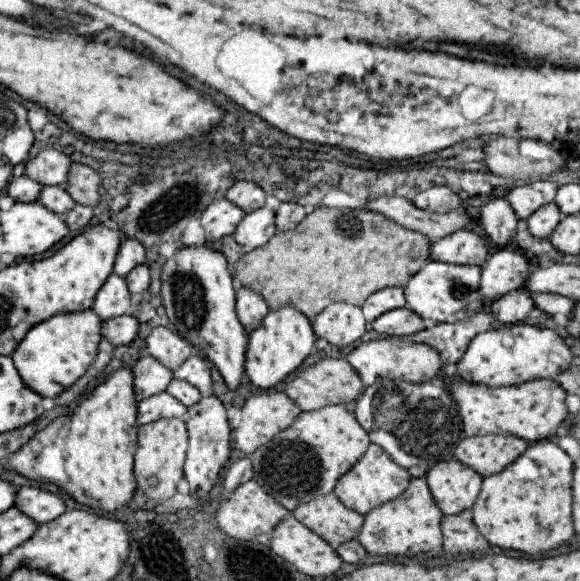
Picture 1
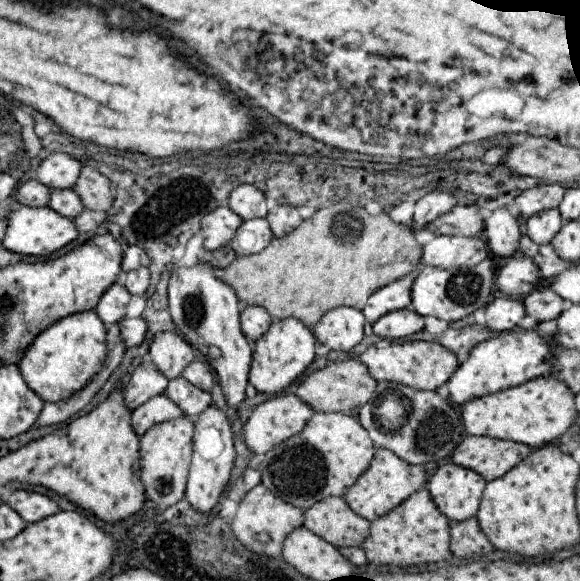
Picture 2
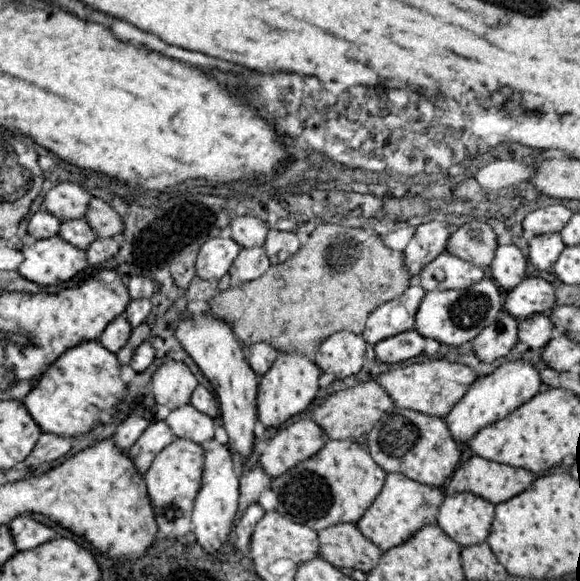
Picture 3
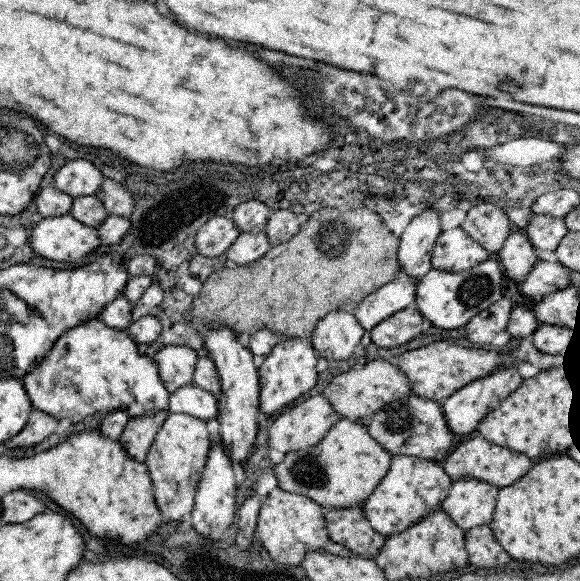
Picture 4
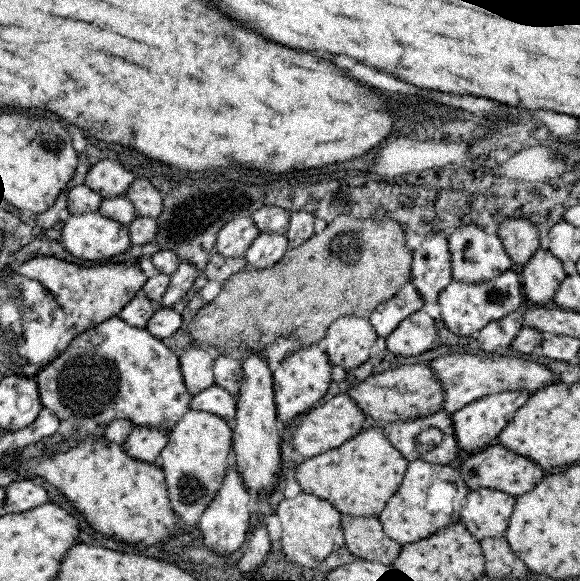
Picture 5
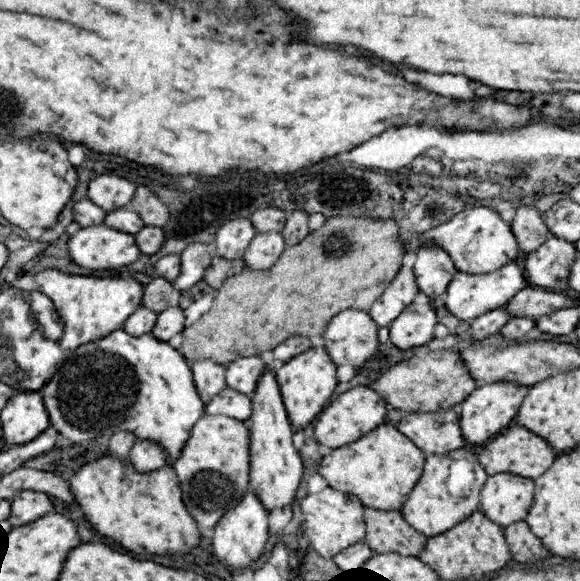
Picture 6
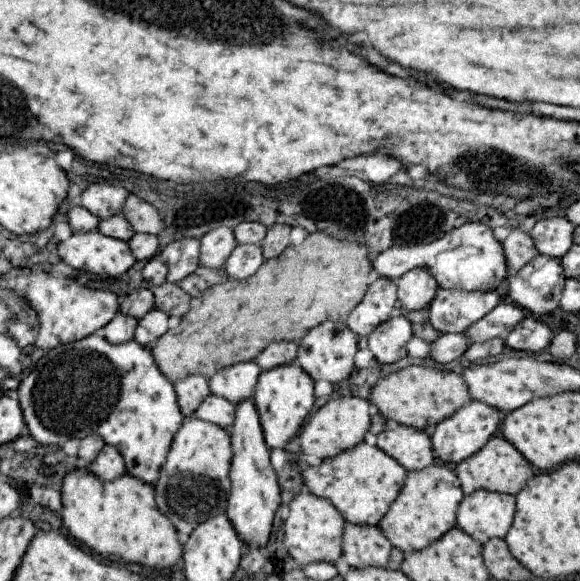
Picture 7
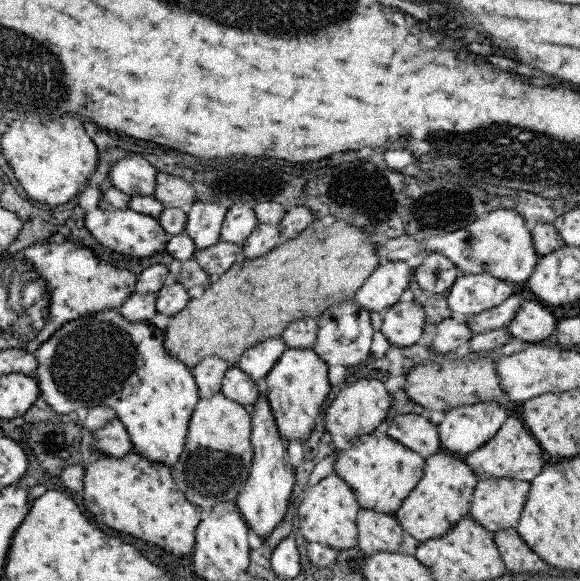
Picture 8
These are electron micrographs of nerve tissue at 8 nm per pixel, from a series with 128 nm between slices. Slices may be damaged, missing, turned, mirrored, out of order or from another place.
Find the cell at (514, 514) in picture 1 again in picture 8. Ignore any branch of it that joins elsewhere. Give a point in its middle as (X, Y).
(574, 514)

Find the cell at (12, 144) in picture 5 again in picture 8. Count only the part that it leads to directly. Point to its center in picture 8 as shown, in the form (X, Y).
(51, 161)

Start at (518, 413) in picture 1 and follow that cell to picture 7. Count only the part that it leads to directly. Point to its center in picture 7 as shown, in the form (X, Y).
(553, 431)

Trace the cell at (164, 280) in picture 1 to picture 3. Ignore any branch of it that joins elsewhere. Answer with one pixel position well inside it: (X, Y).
(211, 343)

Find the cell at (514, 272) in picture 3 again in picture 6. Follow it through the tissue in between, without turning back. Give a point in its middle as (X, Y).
(548, 267)

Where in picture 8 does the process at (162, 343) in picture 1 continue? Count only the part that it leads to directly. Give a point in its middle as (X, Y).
(207, 374)

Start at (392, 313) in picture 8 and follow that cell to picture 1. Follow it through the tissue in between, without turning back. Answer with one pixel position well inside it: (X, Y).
(404, 322)

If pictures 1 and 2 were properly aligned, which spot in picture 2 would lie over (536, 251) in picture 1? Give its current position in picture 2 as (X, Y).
(536, 251)

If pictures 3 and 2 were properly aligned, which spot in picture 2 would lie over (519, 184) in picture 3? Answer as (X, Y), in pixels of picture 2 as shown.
(521, 165)

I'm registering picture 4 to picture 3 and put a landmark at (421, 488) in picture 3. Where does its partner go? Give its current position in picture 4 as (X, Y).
(418, 467)

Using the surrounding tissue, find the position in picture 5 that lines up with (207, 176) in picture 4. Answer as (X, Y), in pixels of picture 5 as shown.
(228, 173)

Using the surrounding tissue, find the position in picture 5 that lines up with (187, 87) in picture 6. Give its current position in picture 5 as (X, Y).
(198, 86)

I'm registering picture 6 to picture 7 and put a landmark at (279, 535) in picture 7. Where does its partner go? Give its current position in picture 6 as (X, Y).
(306, 528)

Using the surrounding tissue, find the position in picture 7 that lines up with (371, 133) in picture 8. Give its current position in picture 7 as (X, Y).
(347, 154)

